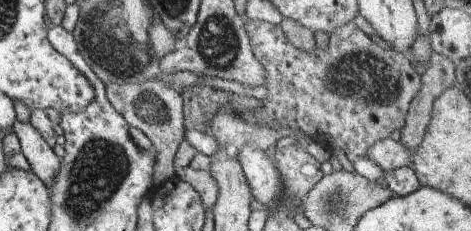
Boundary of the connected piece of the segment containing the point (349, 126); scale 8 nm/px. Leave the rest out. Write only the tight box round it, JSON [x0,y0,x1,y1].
[244,19,422,157]

